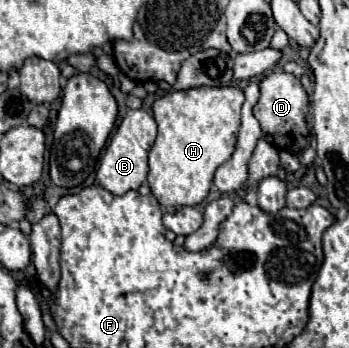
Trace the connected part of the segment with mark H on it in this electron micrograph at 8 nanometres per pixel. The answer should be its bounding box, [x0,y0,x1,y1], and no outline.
[148,87,242,211]

